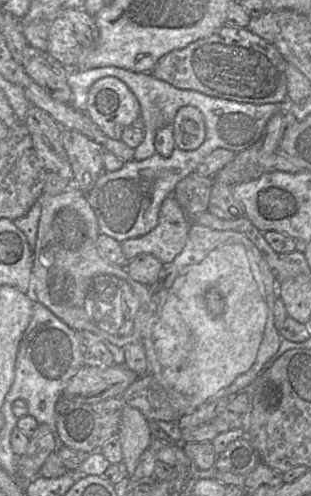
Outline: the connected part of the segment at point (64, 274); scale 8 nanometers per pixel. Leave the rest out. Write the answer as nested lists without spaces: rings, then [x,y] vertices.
[[[74,185],[57,195],[42,193],[38,202],[41,215],[38,222],[31,272],[31,294],[35,301],[45,306],[52,314],[75,331],[89,331],[113,345],[123,348],[126,344],[141,343],[146,352],[148,373],[165,389],[177,418],[192,413],[201,403],[213,396],[236,395],[244,391],[254,380],[264,364],[277,352],[282,337],[274,324],[274,303],[278,297],[277,282],[257,247],[244,234],[226,230],[219,231],[191,223],[185,246],[169,264],[164,264],[158,279],[151,285],[134,281],[125,267],[109,263],[97,252],[96,243],[100,234],[97,218],[88,203],[86,193]]]

